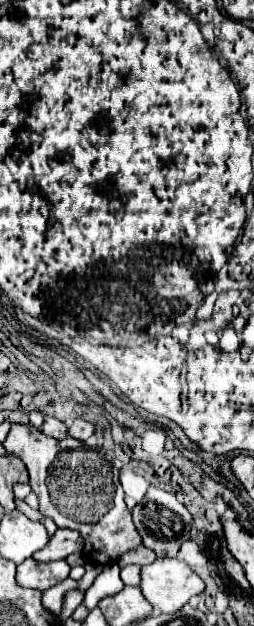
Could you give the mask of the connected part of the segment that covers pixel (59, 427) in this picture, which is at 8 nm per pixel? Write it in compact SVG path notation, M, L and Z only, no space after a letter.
M45 416L45 422L41 426L41 432L47 434L47 436L51 436L51 438L55 438L55 440L63 440L67 436L65 424L61 420L53 418L53 416Z

